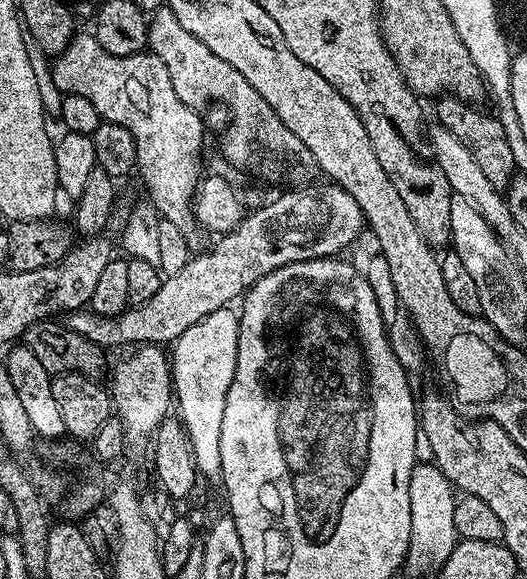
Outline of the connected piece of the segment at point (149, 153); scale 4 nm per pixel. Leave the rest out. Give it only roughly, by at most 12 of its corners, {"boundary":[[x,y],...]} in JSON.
{"boundary":[[78,33],[59,90],[124,125],[161,218],[191,245],[202,119],[152,53],[116,57]]}

